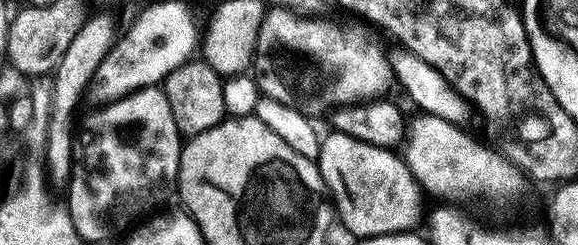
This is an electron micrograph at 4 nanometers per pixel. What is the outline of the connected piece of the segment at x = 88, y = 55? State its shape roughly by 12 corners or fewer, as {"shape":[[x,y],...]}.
{"shape":[[88,17],[53,71],[45,166],[71,177],[71,117],[117,30]]}

